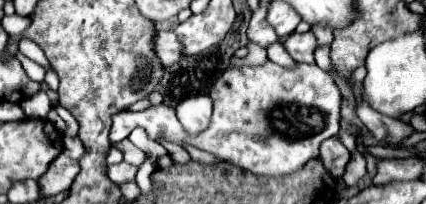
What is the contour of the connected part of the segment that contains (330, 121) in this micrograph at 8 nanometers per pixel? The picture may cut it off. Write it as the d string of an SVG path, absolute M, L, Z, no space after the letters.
M266 61L258 67L230 67L212 85L209 95L213 101L212 123L198 135L188 135L180 127L174 107L162 103L140 112L116 113L110 141L120 143L134 127L143 127L154 141L158 141L154 135L168 135L170 143L204 149L256 175L280 177L316 159L320 143L338 133L340 91L332 75L318 65L298 63L294 69L284 69Z

